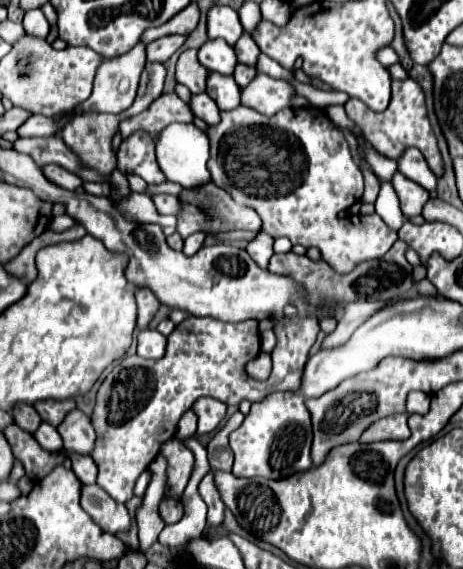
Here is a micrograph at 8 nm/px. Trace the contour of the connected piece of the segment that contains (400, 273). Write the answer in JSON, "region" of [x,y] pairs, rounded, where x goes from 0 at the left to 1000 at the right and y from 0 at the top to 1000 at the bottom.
{"region":[[[860,420],[847,438],[821,452],[821,455],[808,455],[808,459],[790,459],[790,462],[778,462],[769,466],[756,480],[730,480],[721,476],[704,459],[687,455],[687,459],[674,459],[665,448],[639,448],[639,445],[596,445],[587,448],[583,455],[583,466],[579,466],[579,476],[587,480],[609,480],[609,483],[622,483],[631,487],[635,494],[644,497],[657,497],[661,508],[687,522],[704,522],[717,518],[717,525],[734,525],[734,529],[747,529],[756,533],[760,525],[803,525],[803,529],[829,529],[829,525],[864,525],[864,522],[890,522],[894,515],[894,487],[890,487],[890,466],[877,459],[877,441],[881,441],[881,431]]]}

